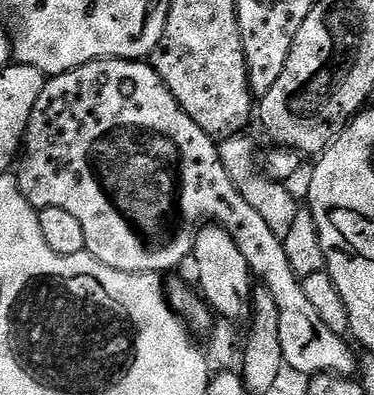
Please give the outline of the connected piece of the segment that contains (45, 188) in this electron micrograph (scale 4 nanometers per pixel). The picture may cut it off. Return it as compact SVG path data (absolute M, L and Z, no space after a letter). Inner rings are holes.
M105 59L91 61L74 71L66 71L62 75L45 80L42 91L38 95L38 103L34 103L34 111L28 120L28 130L24 133L22 156L18 161L18 169L20 165L18 180L22 195L37 211L46 207L62 207L62 211L77 217L78 223L82 226L82 232L86 235L85 250L91 253L94 259L106 263L106 267L114 267L118 271L167 274L167 269L176 269L184 260L187 262L191 258L192 248L196 242L196 233L200 230L201 225L205 223L219 225L220 228L227 231L230 239L234 239L234 243L238 243L238 251L242 251L242 255L252 271L253 278L260 280L261 277L264 280L261 282L268 288L270 295L274 295L274 303L278 303L278 339L282 343L285 365L289 365L295 371L309 375L330 373L338 377L352 377L355 374L356 357L352 354L351 347L344 342L345 338L341 334L330 331L330 327L326 327L326 323L322 323L322 319L318 319L318 311L314 311L310 299L306 299L303 280L297 277L294 268L286 257L283 240L280 240L278 235L274 235L274 232L270 231L269 224L258 215L257 211L254 211L253 207L250 207L250 203L236 189L235 183L227 174L226 167L222 165L217 146L213 137L206 131L202 131L202 127L198 127L198 123L194 123L194 119L190 119L190 115L186 115L186 111L182 111L182 107L166 87L166 83L162 83L162 79L147 60Z

